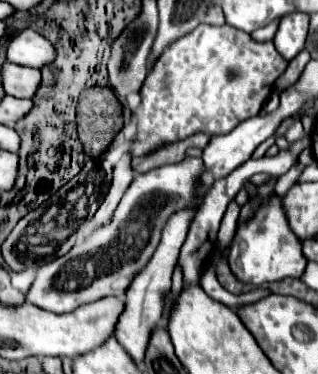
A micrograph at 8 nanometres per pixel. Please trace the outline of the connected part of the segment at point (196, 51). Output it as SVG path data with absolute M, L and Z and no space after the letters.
M228 25L196 27L196 31L172 43L162 53L162 57L156 61L152 71L148 73L144 87L142 87L142 103L136 109L138 133L136 133L136 143L132 143L130 147L132 155L134 157L146 155L148 151L164 143L184 139L198 131L204 131L208 135L230 133L236 125L260 113L262 103L270 95L274 81L280 77L282 71L286 71L286 67L288 67L288 61L276 51L272 41L258 43L252 39L252 35L238 31L234 27L228 27Z

